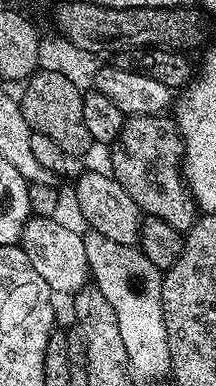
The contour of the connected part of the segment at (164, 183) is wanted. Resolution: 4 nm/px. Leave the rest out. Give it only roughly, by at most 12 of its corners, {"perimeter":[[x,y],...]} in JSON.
{"perimeter":[[169,116],[126,117],[109,172],[139,211],[193,230]]}

